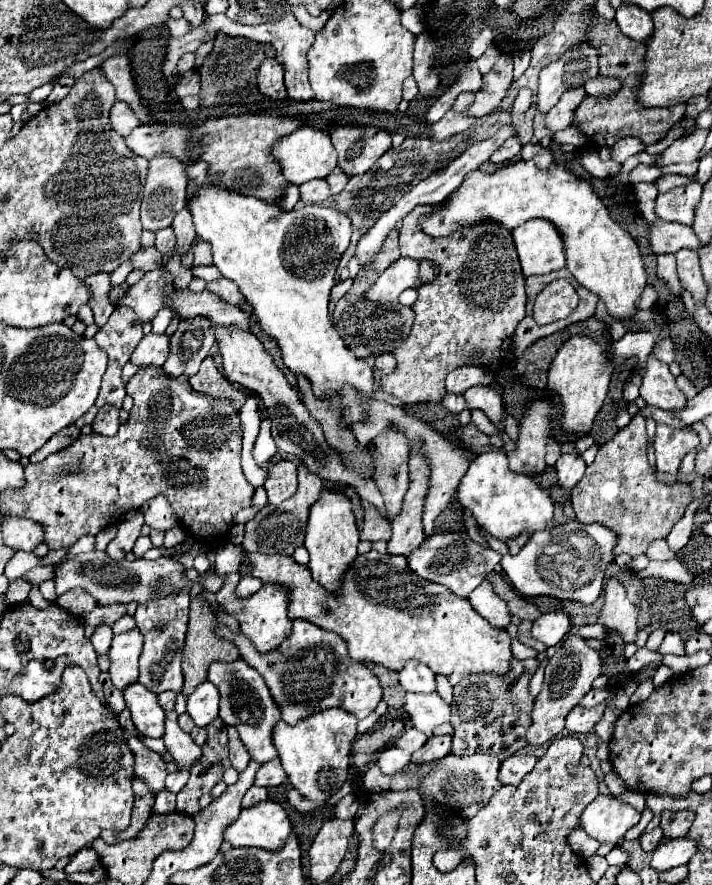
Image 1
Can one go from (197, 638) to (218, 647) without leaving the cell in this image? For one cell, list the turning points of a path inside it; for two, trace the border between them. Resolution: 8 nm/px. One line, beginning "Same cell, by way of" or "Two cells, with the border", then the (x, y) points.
Same cell, by way of (208, 648)

